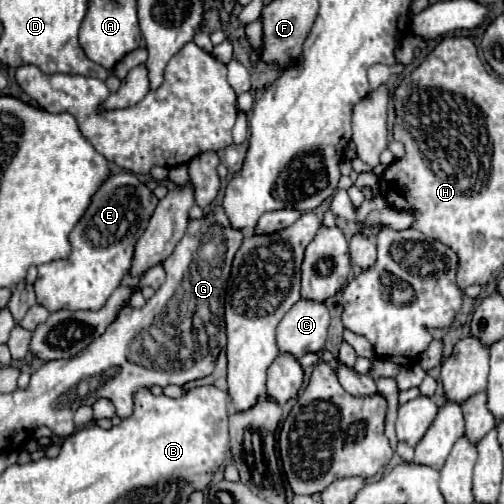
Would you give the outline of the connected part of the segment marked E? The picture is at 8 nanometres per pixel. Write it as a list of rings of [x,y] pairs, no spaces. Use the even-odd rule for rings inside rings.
[[[122,171],[108,175],[94,193],[86,213],[68,235],[72,245],[68,259],[50,261],[38,267],[38,279],[34,283],[38,305],[46,307],[50,313],[60,309],[100,309],[100,305],[104,305],[126,275],[134,243],[144,233],[156,203],[158,199],[154,193],[142,181],[138,181],[134,173]]]

